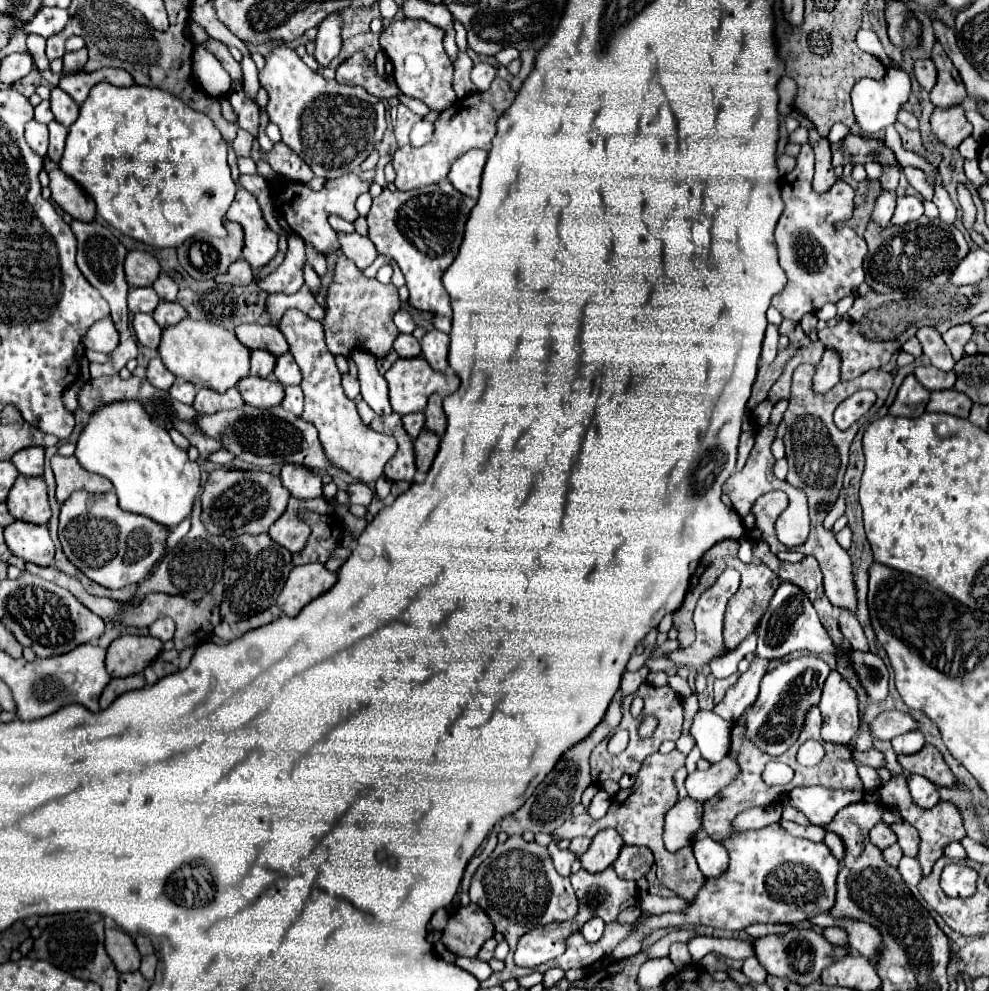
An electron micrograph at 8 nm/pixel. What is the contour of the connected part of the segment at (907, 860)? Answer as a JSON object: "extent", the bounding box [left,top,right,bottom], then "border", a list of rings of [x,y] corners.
{"extent":[898,857,922,885],"border":[[[902,857],[902,861],[898,863],[898,871],[900,871],[904,883],[908,883],[908,885],[918,885],[922,879],[920,863],[912,857]]]}

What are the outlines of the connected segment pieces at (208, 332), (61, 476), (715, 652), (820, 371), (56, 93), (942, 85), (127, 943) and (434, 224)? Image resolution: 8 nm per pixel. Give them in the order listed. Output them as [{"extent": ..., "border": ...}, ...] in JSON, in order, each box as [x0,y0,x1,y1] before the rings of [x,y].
[{"extent":[158,319,250,393],"border":[[[184,319],[180,325],[164,329],[158,353],[176,377],[192,383],[196,389],[208,387],[212,391],[226,393],[250,373],[250,349],[236,339],[234,331],[208,321]]]},{"extent":[52,457,112,503],"border":[[[52,457],[52,471],[56,477],[56,499],[58,503],[66,501],[74,491],[88,491],[88,493],[106,493],[112,491],[112,483],[100,475],[88,473],[80,467],[74,457]]]},{"extent":[668,569,740,667],"border":[[[726,569],[718,581],[702,593],[702,597],[698,599],[698,605],[694,609],[694,621],[696,621],[696,641],[686,647],[686,649],[678,649],[674,653],[668,655],[668,659],[672,659],[676,665],[686,665],[686,667],[702,667],[702,665],[710,665],[714,659],[720,659],[728,653],[728,649],[724,647],[724,639],[722,639],[722,617],[724,617],[724,609],[728,599],[736,593],[740,585],[740,575],[734,569]]]},{"extent":[812,353,840,393],"border":[[[824,353],[820,363],[816,365],[816,373],[812,379],[814,393],[826,393],[840,381],[840,365],[836,361],[836,353]]]},{"extent":[50,89,80,127],"border":[[[52,89],[52,97],[50,97],[50,107],[54,113],[54,119],[58,123],[62,123],[64,127],[70,127],[76,119],[78,119],[78,111],[80,107],[72,101],[72,97],[68,93],[64,93],[62,89]]]},{"extent":[930,41,966,109],"border":[[[940,41],[934,43],[930,59],[934,61],[934,65],[938,69],[938,81],[936,81],[934,89],[930,91],[930,101],[942,109],[950,109],[954,105],[960,105],[966,99],[966,89],[962,83],[958,83],[954,79],[954,65],[948,59],[948,55],[944,53]]]},{"extent":[104,929,140,973],"border":[[[106,929],[106,941],[104,941],[106,953],[112,959],[118,973],[136,971],[140,967],[140,953],[132,941],[130,935],[126,935],[120,929]]]},{"extent":[368,181,476,317],"border":[[[450,181],[418,187],[412,191],[384,189],[372,203],[368,213],[368,239],[376,245],[378,253],[388,253],[404,273],[410,289],[410,303],[420,309],[434,311],[436,315],[452,317],[450,299],[442,285],[442,273],[454,261],[462,243],[464,225],[476,201],[462,195]]]}]

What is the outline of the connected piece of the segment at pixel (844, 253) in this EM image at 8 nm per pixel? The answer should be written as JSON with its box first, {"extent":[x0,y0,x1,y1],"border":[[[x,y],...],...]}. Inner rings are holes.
{"extent":[772,143,868,321],"border":[[[804,143],[796,167],[782,177],[780,191],[786,209],[776,227],[776,245],[780,267],[786,271],[786,287],[772,297],[772,305],[792,321],[800,321],[804,313],[816,313],[826,303],[836,303],[846,295],[854,295],[864,281],[864,255],[868,253],[866,241],[856,235],[846,223],[854,211],[854,189],[846,181],[836,181],[828,193],[812,191],[814,151]],[[804,249],[804,251],[802,251]]]}

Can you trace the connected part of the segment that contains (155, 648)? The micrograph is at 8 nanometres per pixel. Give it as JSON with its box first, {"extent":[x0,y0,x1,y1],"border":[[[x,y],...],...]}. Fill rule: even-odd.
{"extent":[106,635,162,677],"border":[[[124,635],[110,643],[106,653],[106,671],[110,677],[128,677],[142,673],[162,651],[162,641],[154,637]]]}

